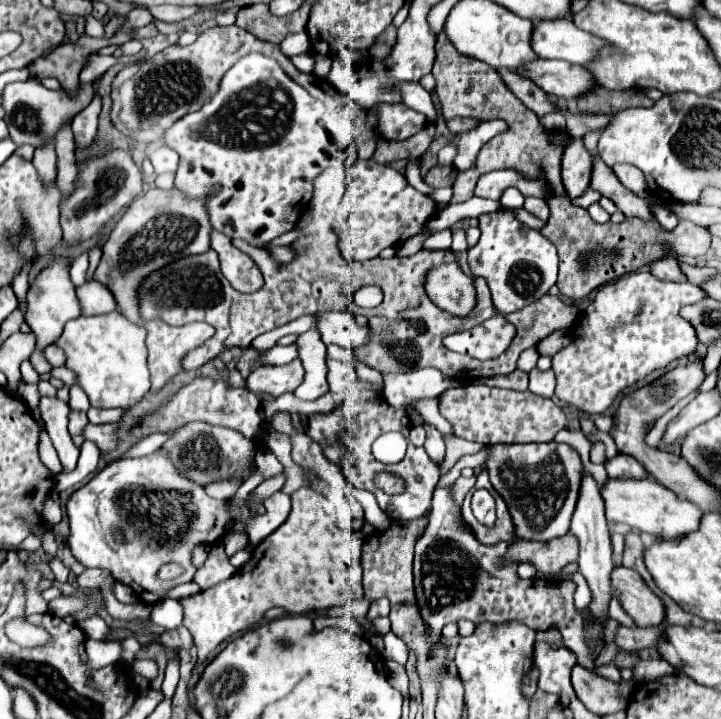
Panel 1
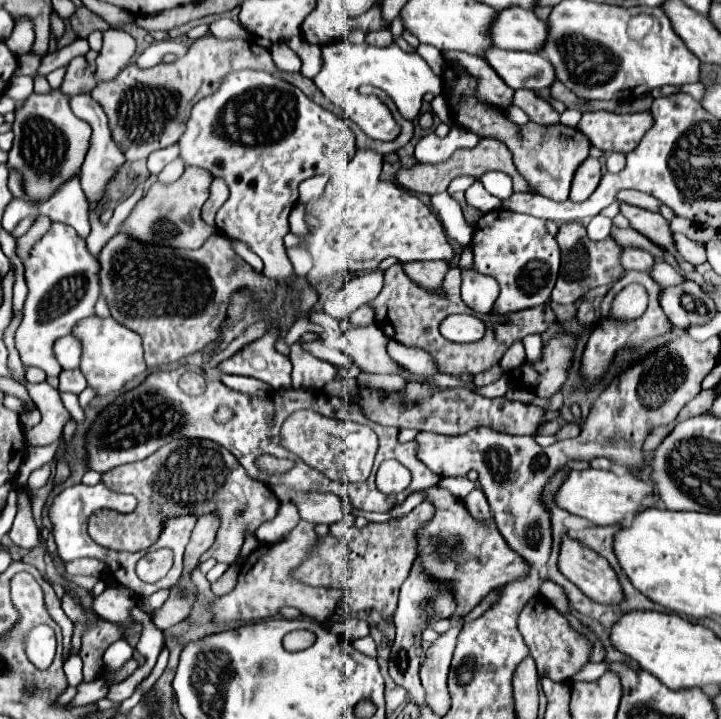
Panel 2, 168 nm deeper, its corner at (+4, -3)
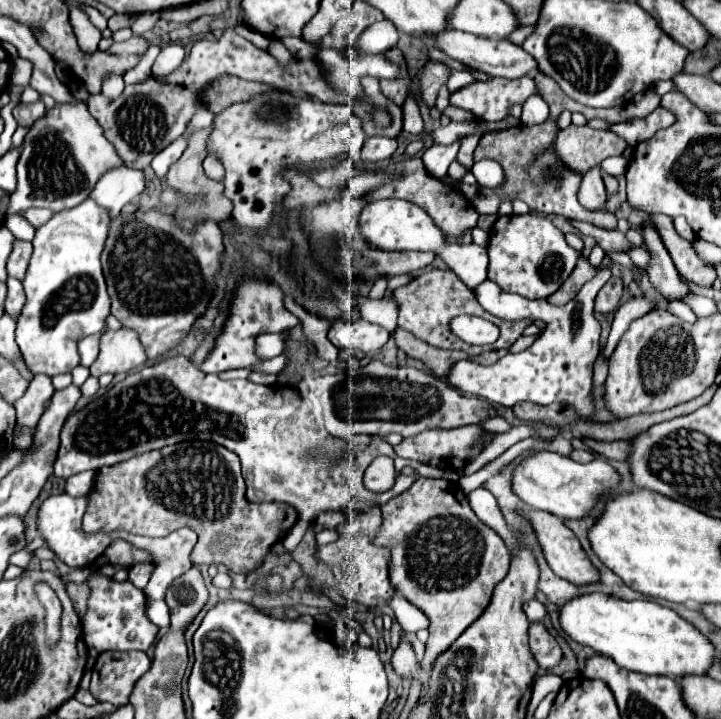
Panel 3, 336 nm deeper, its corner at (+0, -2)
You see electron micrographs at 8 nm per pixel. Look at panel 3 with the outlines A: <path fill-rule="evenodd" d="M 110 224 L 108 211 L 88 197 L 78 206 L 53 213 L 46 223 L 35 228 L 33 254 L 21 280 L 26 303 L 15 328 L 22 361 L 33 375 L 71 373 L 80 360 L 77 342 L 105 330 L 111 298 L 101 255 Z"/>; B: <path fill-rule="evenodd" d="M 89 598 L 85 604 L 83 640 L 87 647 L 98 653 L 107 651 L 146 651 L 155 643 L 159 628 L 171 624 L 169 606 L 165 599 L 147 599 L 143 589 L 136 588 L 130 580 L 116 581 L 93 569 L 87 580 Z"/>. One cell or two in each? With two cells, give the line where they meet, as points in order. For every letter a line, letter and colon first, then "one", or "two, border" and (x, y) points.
A: one
B: two, border (147, 599), (145, 614), (158, 629)

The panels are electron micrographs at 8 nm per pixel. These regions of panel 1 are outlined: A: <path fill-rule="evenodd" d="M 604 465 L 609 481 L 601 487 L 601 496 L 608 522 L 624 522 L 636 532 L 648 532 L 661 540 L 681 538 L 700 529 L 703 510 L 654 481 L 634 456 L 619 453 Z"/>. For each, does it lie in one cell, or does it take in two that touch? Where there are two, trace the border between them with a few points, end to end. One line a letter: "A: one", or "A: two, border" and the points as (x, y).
A: two, border (649, 477), (629, 478), (609, 480)

